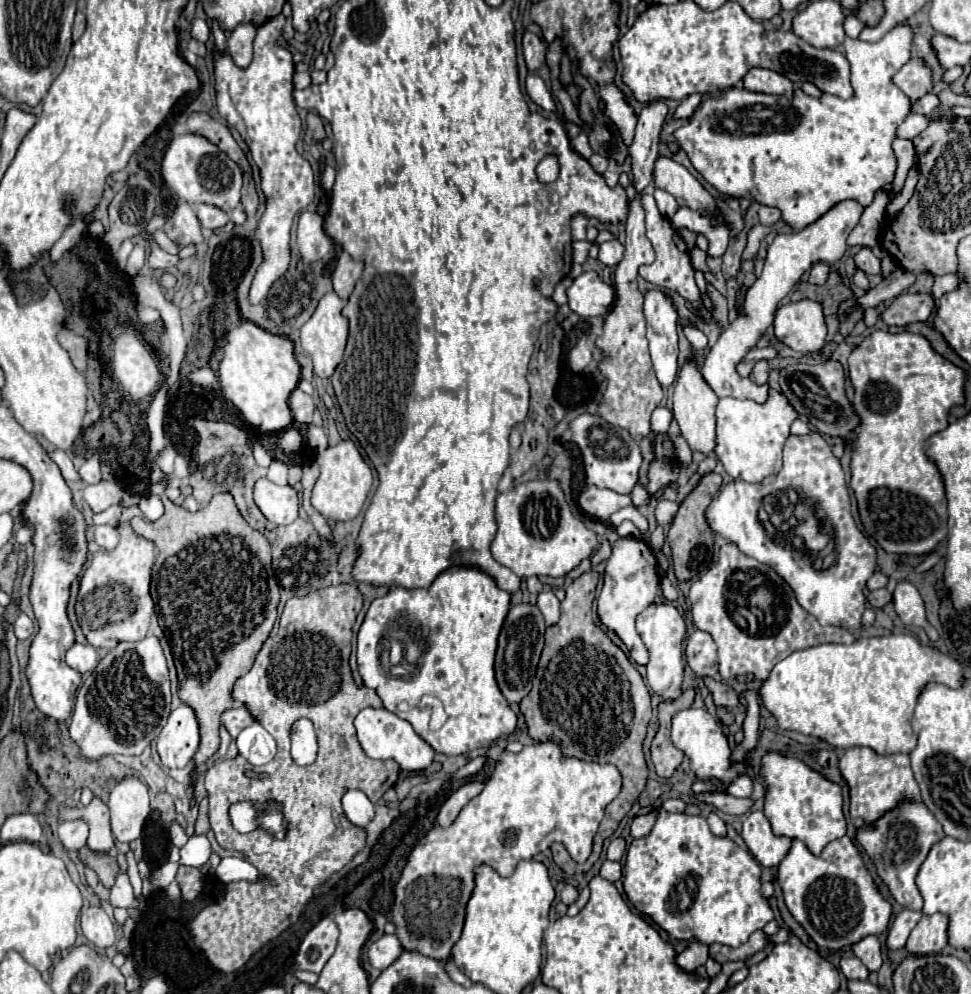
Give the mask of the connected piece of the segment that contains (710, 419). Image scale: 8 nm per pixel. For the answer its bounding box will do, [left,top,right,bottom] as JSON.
[673,359,719,453]

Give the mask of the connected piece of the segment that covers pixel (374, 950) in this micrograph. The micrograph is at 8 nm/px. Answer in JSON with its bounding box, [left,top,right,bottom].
[367,935,403,971]

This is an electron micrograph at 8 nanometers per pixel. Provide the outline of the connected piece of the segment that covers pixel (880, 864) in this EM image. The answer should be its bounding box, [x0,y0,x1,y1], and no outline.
[857,803,943,911]

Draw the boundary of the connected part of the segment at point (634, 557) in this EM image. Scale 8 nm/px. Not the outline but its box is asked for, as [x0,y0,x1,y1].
[597,539,661,665]

